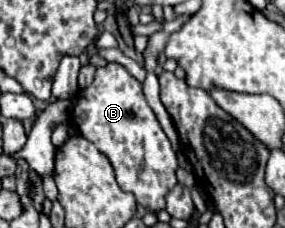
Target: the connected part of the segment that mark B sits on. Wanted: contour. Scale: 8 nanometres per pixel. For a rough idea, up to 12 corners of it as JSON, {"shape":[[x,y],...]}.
{"shape":[[113,62],[79,90],[71,122],[151,212],[177,184],[177,154]]}

